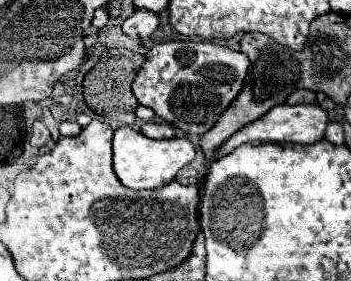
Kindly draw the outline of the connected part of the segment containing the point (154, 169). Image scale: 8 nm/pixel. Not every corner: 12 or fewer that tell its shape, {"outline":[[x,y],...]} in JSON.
{"outline":[[113,135],[113,169],[129,189],[159,189],[195,157],[187,137]]}

